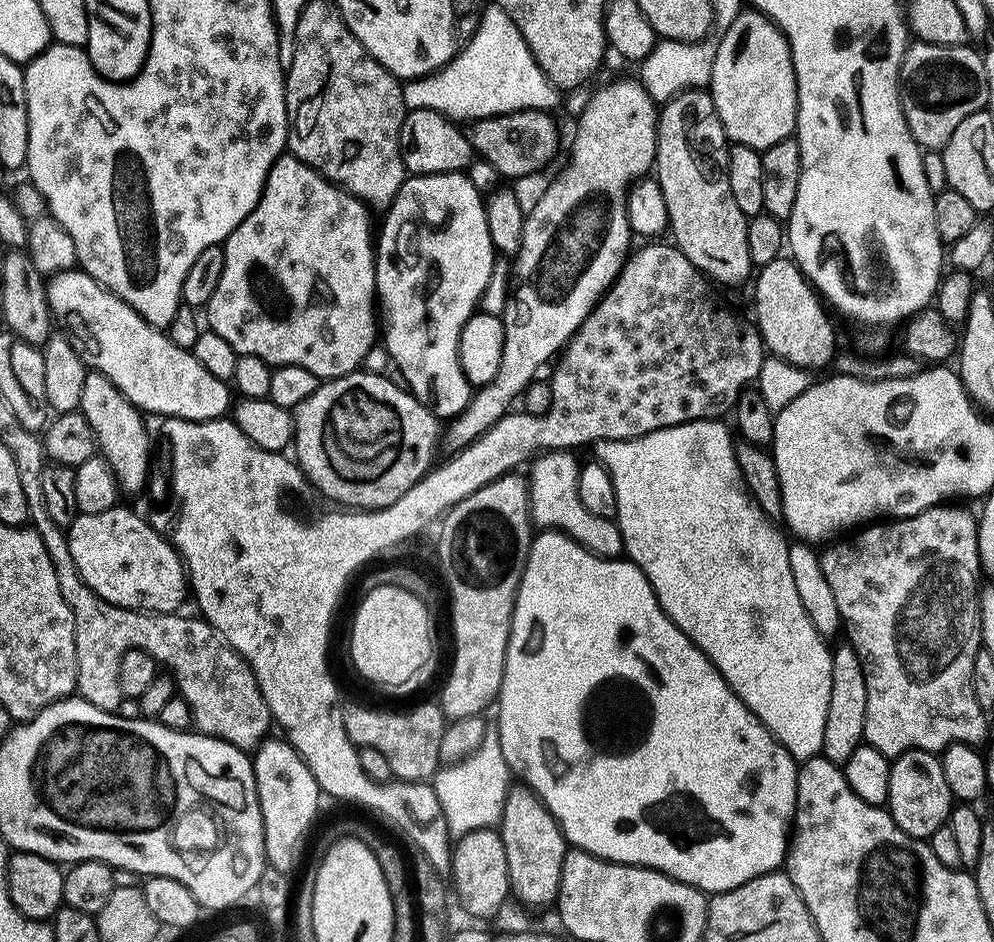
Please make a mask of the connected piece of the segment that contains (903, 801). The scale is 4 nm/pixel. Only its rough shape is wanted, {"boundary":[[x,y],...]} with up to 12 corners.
{"boundary":[[934,752],[892,761],[894,822],[931,841],[949,827],[954,797]]}

